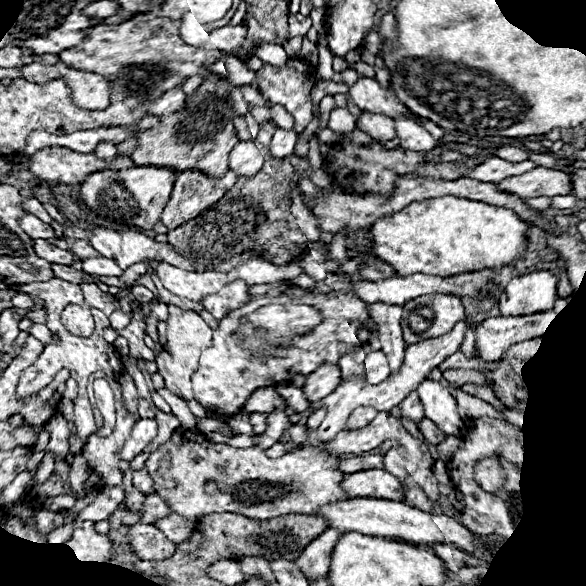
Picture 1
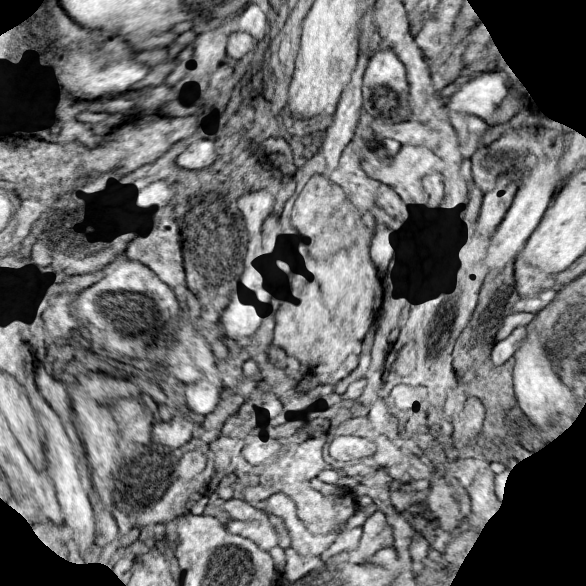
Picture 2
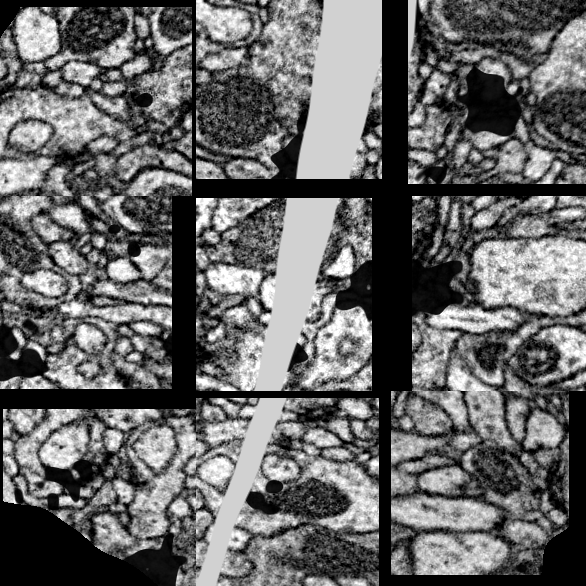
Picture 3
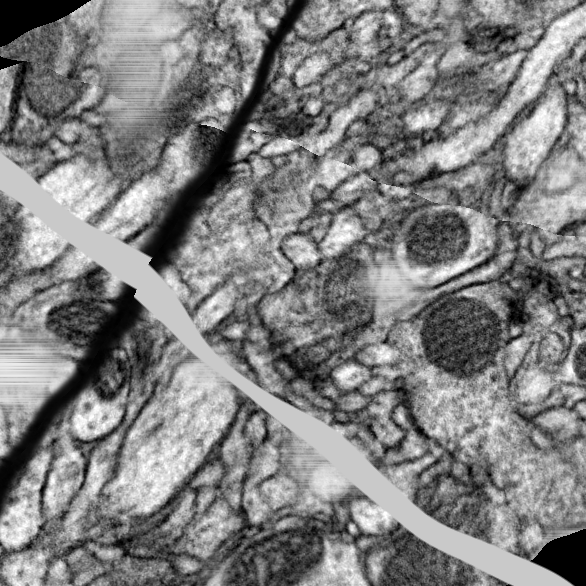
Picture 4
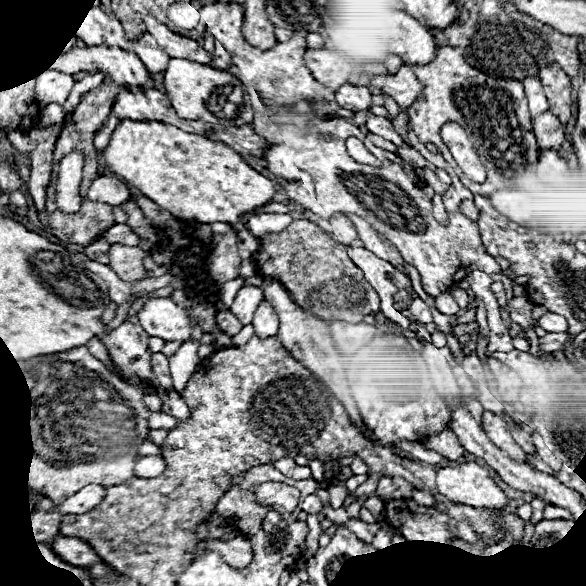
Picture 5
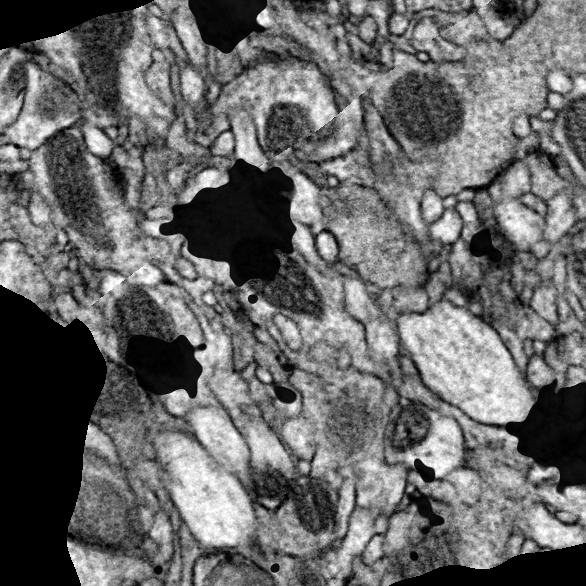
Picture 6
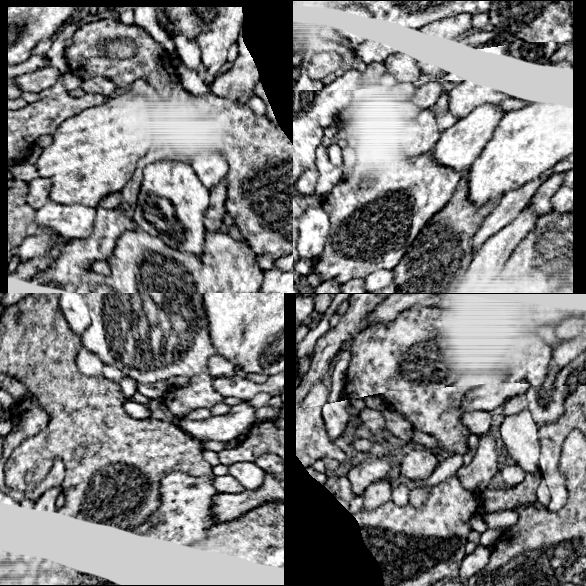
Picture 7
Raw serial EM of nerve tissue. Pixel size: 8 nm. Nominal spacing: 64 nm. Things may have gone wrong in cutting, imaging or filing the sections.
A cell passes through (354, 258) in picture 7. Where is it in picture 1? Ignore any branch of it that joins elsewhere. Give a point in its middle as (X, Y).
(300, 480)

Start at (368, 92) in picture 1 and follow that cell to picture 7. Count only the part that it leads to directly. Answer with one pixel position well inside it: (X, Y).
(225, 427)

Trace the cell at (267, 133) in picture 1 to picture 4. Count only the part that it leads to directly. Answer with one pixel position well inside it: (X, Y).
(344, 285)

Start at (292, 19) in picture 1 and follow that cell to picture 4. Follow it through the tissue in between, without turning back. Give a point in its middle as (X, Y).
(413, 447)

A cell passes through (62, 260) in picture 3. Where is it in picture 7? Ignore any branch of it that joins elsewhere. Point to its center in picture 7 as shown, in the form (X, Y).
(419, 463)

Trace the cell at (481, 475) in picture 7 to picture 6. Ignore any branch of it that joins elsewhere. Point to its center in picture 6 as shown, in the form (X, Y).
(176, 139)

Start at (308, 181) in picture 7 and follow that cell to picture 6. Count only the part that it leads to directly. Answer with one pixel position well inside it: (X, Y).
(186, 268)

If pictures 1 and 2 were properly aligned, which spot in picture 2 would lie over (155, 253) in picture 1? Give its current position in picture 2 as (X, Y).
(207, 318)

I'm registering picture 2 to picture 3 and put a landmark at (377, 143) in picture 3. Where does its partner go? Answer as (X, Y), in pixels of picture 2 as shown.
(154, 165)

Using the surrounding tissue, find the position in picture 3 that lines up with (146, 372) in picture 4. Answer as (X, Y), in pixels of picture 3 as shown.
(511, 332)

